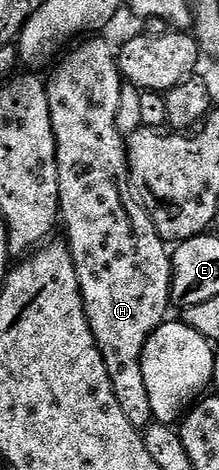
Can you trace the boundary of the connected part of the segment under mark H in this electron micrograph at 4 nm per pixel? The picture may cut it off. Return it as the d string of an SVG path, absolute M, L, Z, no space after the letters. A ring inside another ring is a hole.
M88 37L81 42L85 42L81 47L73 46L51 68L52 76L46 79L58 157L60 219L63 226L64 223L68 226L66 242L78 269L86 317L106 361L118 405L122 405L122 413L126 413L126 421L130 421L130 425L143 429L153 422L153 418L148 379L142 373L140 359L144 355L146 341L169 318L168 307L173 306L172 257L169 244L158 233L152 214L145 209L144 200L132 183L126 139L118 129L118 101L122 86L118 51L100 38L104 37Z

